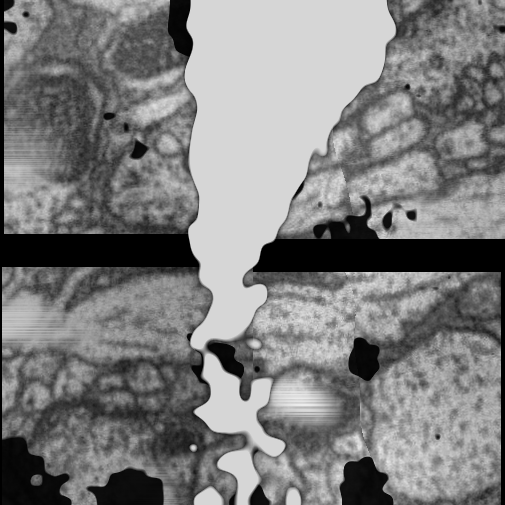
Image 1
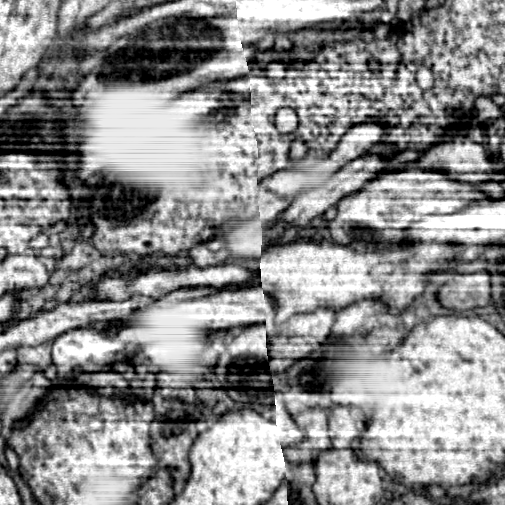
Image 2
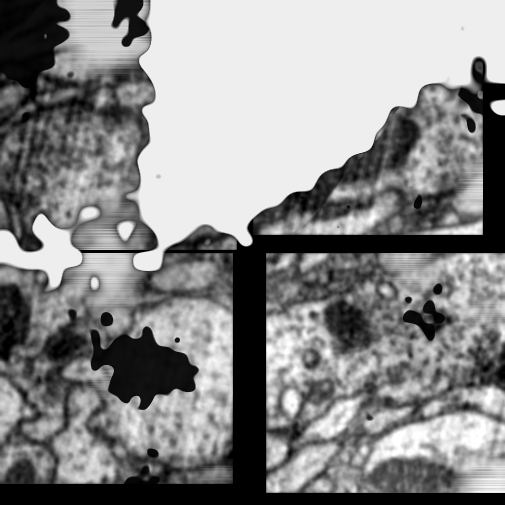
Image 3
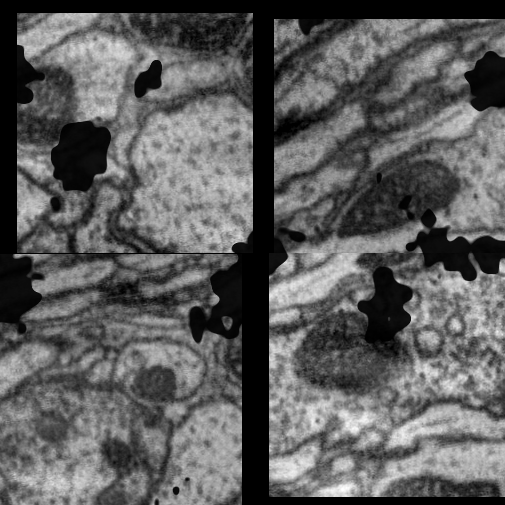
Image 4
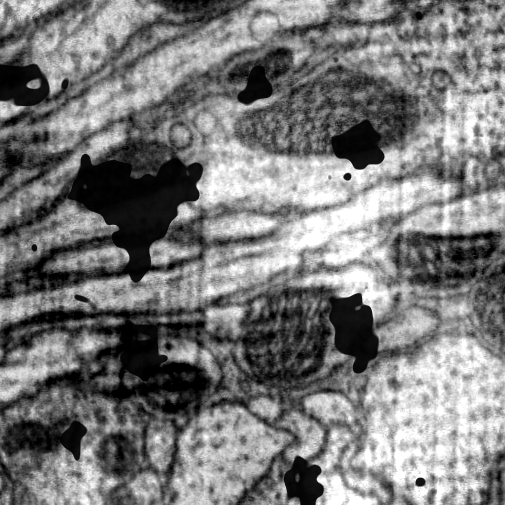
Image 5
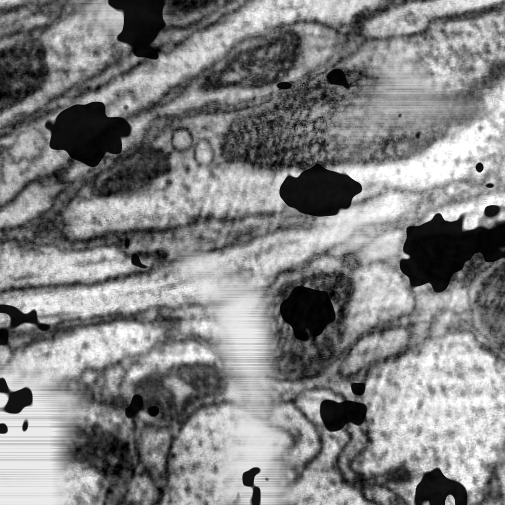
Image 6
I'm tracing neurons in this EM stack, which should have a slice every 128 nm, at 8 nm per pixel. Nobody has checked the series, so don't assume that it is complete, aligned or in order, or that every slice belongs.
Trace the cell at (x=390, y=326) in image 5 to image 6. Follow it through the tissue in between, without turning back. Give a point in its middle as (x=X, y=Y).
(x=390, y=342)

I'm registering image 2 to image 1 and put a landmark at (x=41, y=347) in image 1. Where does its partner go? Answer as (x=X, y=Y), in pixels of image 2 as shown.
(x=41, y=329)

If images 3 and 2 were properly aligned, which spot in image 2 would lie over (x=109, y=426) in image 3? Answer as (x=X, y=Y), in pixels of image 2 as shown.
(x=370, y=447)

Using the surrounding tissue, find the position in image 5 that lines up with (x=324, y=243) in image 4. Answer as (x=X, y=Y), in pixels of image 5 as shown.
(x=51, y=224)

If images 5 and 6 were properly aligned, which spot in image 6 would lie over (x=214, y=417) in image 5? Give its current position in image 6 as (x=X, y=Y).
(x=214, y=417)

